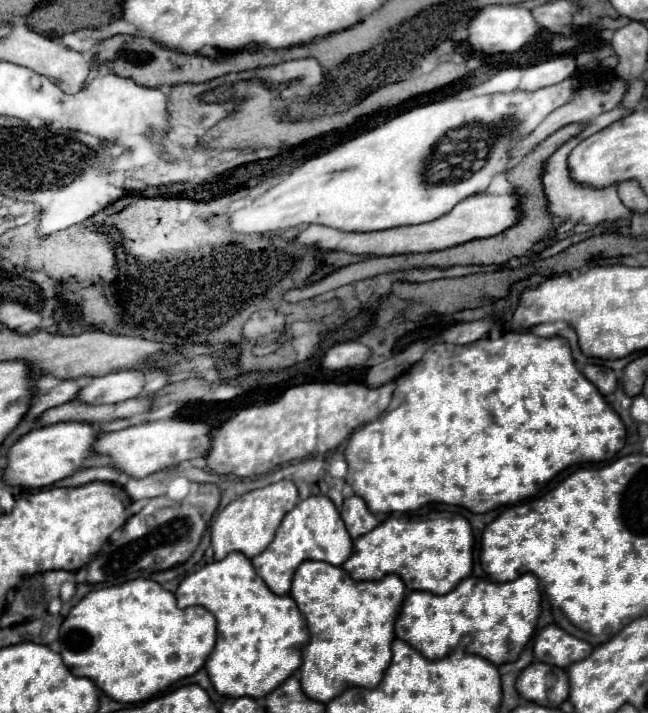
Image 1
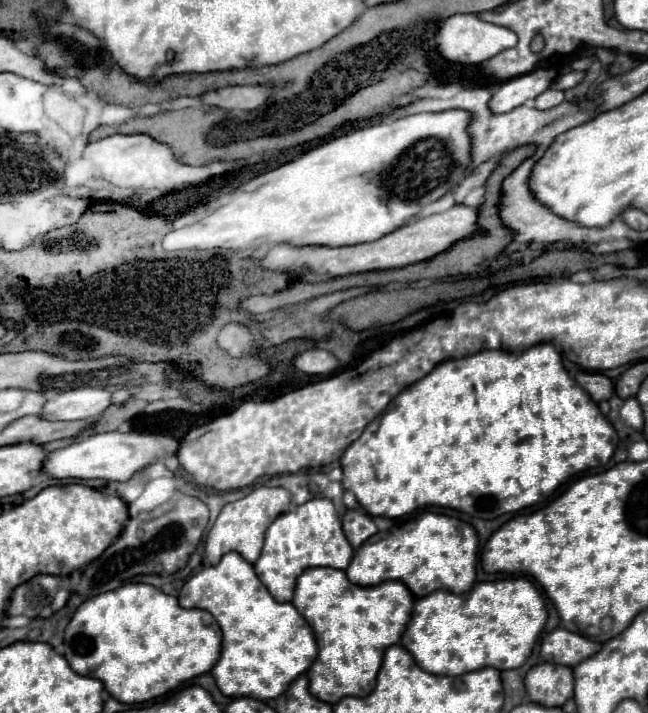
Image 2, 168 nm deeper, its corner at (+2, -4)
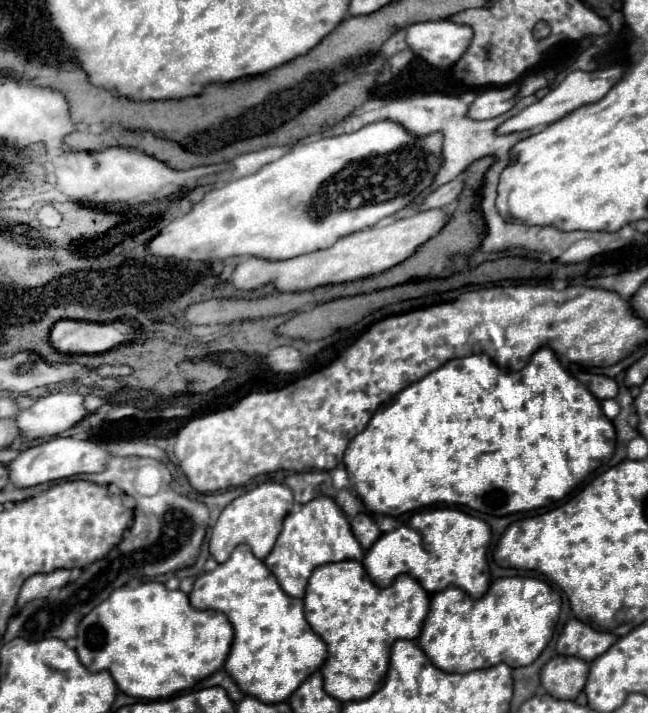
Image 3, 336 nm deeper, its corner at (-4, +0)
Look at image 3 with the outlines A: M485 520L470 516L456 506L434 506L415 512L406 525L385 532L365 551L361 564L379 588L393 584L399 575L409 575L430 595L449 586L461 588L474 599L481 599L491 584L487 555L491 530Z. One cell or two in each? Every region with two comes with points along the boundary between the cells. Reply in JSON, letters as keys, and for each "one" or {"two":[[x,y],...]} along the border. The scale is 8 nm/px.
{"A":"one"}

